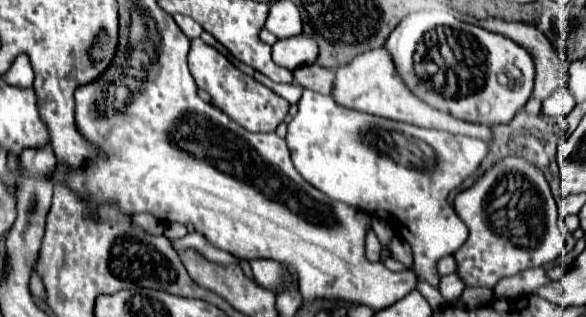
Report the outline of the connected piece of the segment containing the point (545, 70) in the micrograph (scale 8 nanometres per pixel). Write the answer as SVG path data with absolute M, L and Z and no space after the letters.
M484 18L478 22L482 28L508 36L514 42L520 42L536 62L536 80L532 96L538 100L548 98L558 86L558 70L568 66L568 60L560 54L560 50L532 24L524 22L506 22L498 18Z

